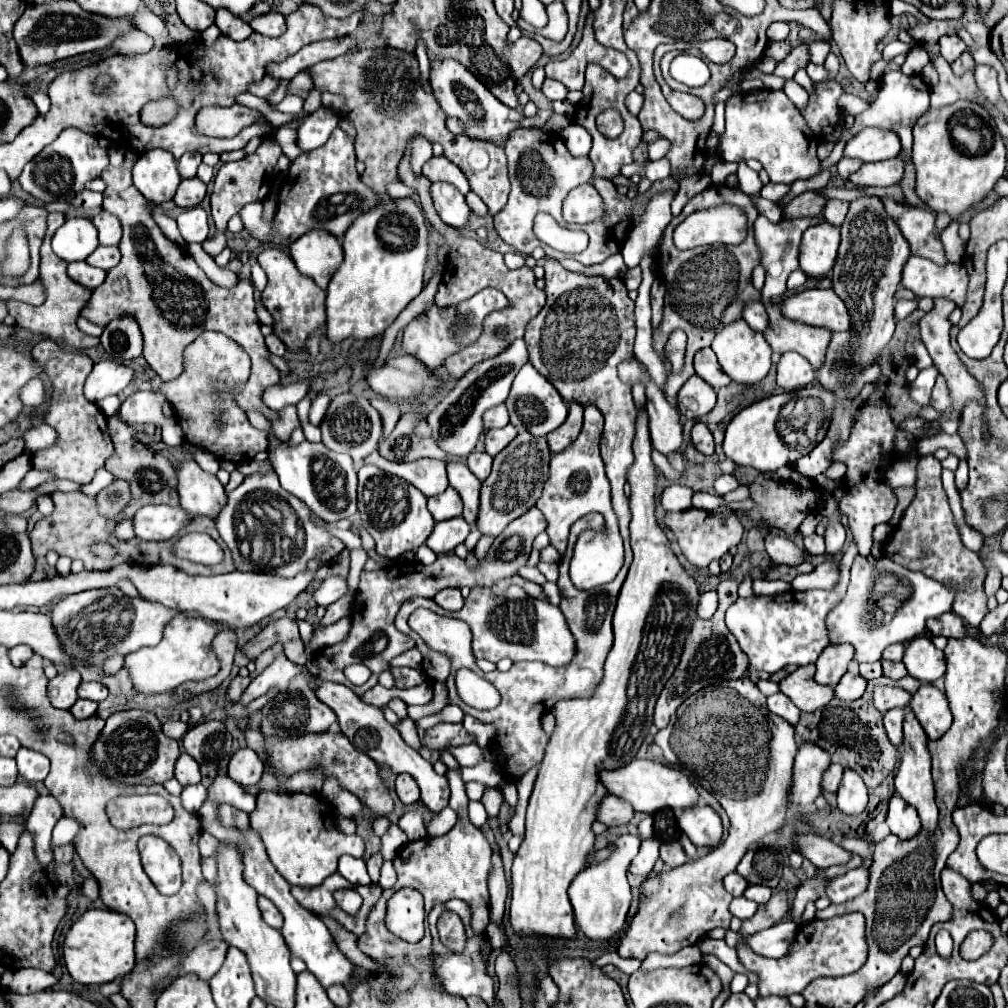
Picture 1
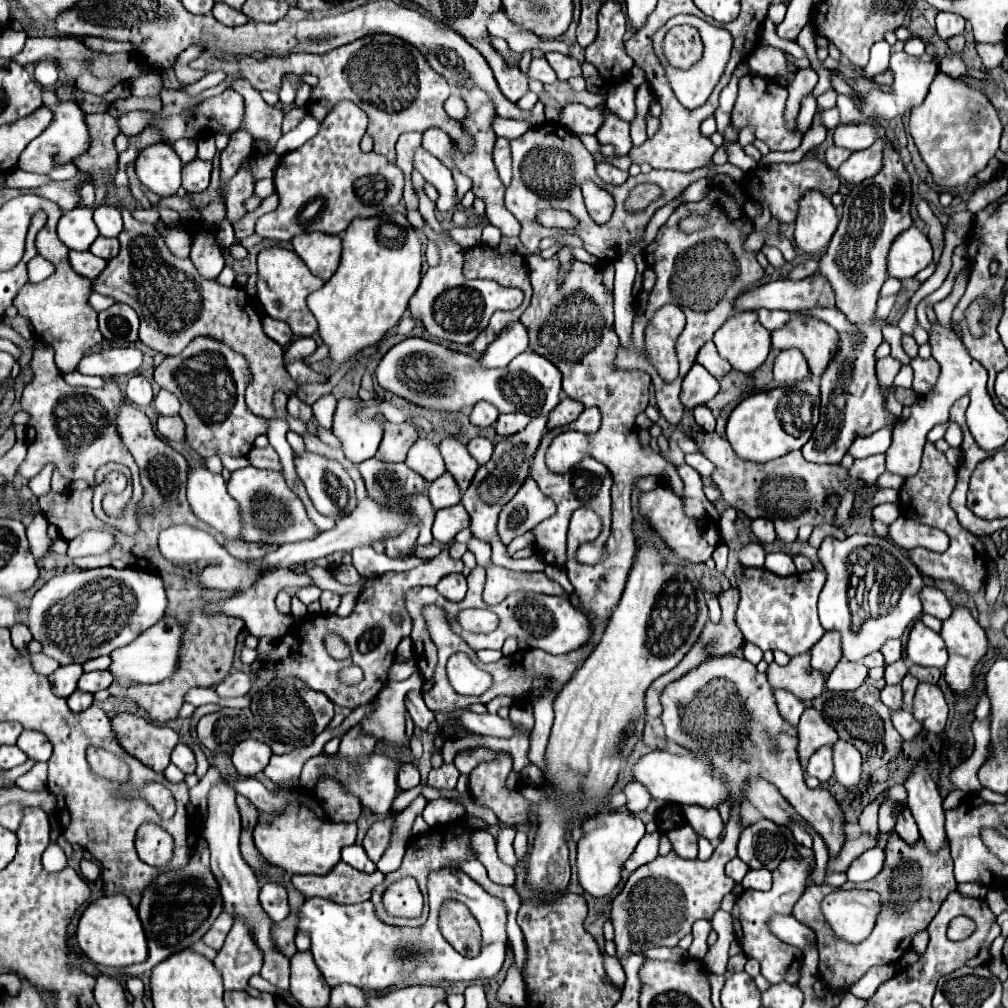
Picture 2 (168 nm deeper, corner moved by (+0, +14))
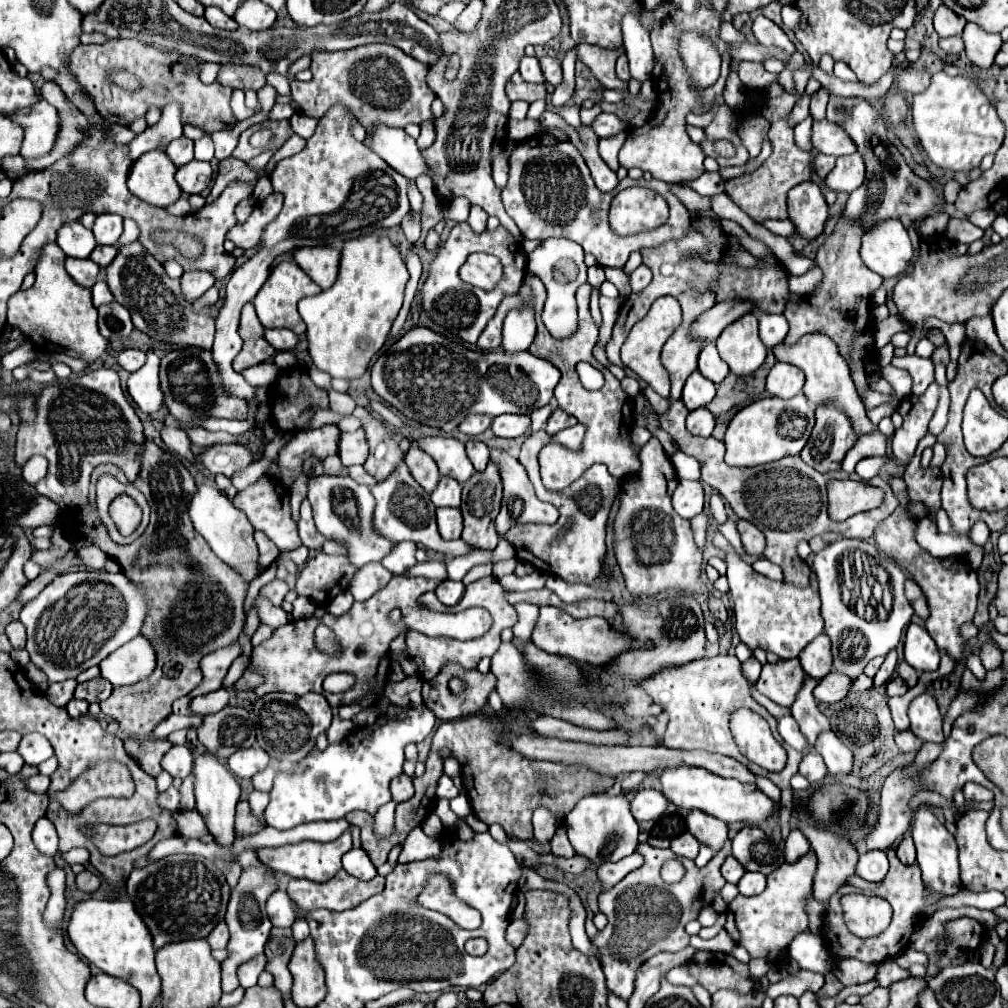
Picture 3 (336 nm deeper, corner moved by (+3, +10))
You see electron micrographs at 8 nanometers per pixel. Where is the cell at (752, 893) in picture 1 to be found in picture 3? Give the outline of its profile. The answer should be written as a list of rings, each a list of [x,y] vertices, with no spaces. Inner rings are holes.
[[[745,873],[737,883],[741,895],[759,895],[765,889],[765,875],[763,873]]]

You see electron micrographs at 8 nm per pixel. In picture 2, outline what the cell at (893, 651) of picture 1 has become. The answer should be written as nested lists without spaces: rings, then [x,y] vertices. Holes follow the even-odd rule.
[[[894,639],[894,641],[886,641],[886,645],[880,649],[880,653],[884,655],[884,661],[886,665],[898,661],[898,657],[902,655],[902,645],[900,645],[900,639]]]

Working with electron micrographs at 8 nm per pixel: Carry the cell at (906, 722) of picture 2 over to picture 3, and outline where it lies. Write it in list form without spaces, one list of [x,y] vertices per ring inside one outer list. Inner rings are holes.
[[[907,729],[907,731],[897,731],[897,733],[895,733],[895,743],[897,743],[897,747],[899,747],[901,751],[905,751],[905,753],[909,753],[909,751],[919,751],[921,745],[923,745],[923,741],[921,741],[919,737],[915,737],[915,733],[911,733],[909,729]]]

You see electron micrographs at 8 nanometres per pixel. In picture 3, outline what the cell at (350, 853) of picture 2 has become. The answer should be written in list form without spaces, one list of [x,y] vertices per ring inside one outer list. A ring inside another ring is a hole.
[[[351,849],[343,855],[343,869],[351,875],[355,875],[357,879],[369,881],[377,875],[371,859],[367,857],[367,853],[363,849]]]

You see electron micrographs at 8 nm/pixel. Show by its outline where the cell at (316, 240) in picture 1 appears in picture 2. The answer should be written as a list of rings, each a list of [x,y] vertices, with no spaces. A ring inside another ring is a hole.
[[[304,233],[302,237],[294,237],[292,245],[316,277],[328,281],[336,273],[342,251],[340,237],[330,237],[326,233]]]

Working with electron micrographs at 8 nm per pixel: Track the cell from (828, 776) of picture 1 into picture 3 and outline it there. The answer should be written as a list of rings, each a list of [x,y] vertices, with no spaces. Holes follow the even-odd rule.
[[[813,749],[807,751],[801,765],[799,765],[799,773],[803,777],[807,777],[811,781],[811,785],[819,785],[823,781],[823,777],[827,775],[827,767],[823,765],[823,757],[819,757],[819,753],[815,753]]]

